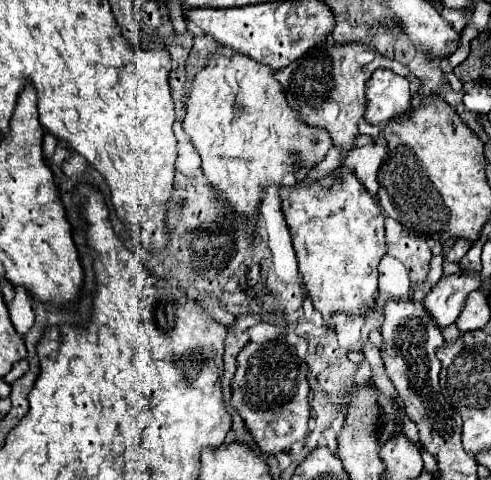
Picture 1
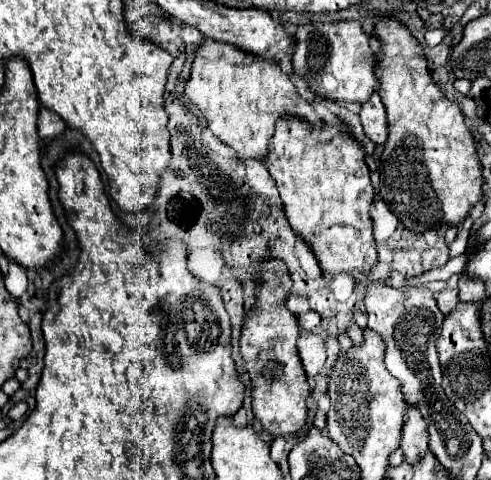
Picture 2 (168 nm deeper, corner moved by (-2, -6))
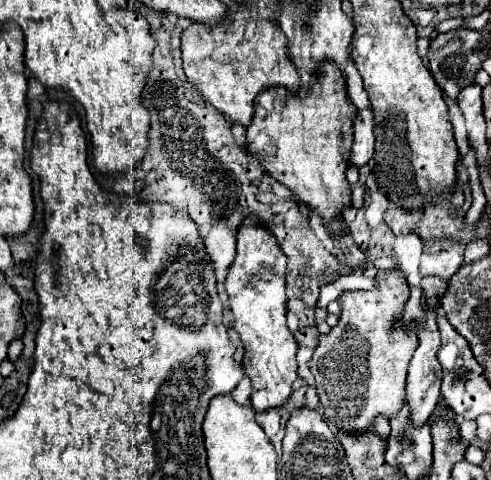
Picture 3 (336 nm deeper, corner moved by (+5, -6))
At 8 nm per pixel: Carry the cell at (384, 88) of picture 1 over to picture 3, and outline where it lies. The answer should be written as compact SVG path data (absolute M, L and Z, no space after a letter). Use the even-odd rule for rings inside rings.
M363 108L357 112L357 120L353 126L353 146L351 146L351 164L363 166L373 156L375 146L375 118L371 108Z

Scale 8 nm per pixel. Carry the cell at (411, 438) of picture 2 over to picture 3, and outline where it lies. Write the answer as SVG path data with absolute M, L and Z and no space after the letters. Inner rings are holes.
M427 310L427 324L419 332L419 346L409 362L409 376L407 376L407 406L409 406L409 420L415 426L427 424L429 416L433 414L439 402L439 386L441 386L441 364L437 362L437 350L441 344L441 336L437 330L437 314Z

